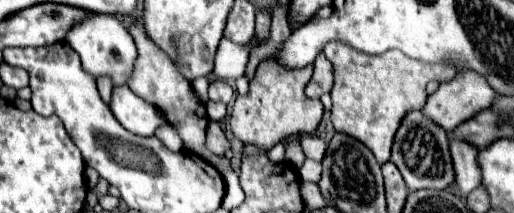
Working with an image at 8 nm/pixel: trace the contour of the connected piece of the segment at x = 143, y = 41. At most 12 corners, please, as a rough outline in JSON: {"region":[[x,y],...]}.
{"region":[[130,24],[138,48],[128,80],[182,142],[219,170],[207,150],[206,106],[176,64]]}

